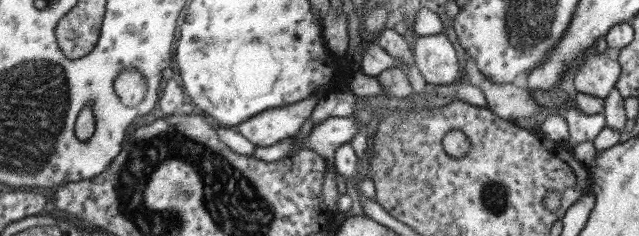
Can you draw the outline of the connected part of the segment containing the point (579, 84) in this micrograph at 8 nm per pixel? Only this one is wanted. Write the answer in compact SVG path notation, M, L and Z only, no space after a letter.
M606 52L585 54L583 63L577 66L573 79L575 91L595 98L605 98L614 88L620 73L618 61L611 60Z

